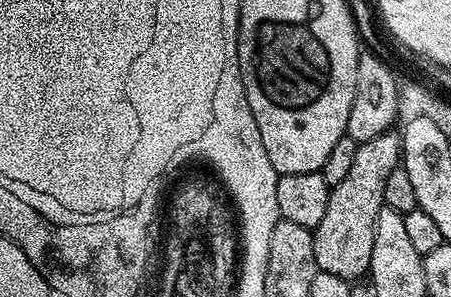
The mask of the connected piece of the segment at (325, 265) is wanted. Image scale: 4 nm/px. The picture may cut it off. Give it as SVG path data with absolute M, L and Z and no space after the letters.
M396 130L384 131L371 141L357 144L350 172L331 187L327 213L323 213L323 221L313 231L318 271L335 273L335 277L350 281L357 281L368 272L371 249L375 249L375 217L379 217L379 209L385 206L387 177L401 162L402 136Z

